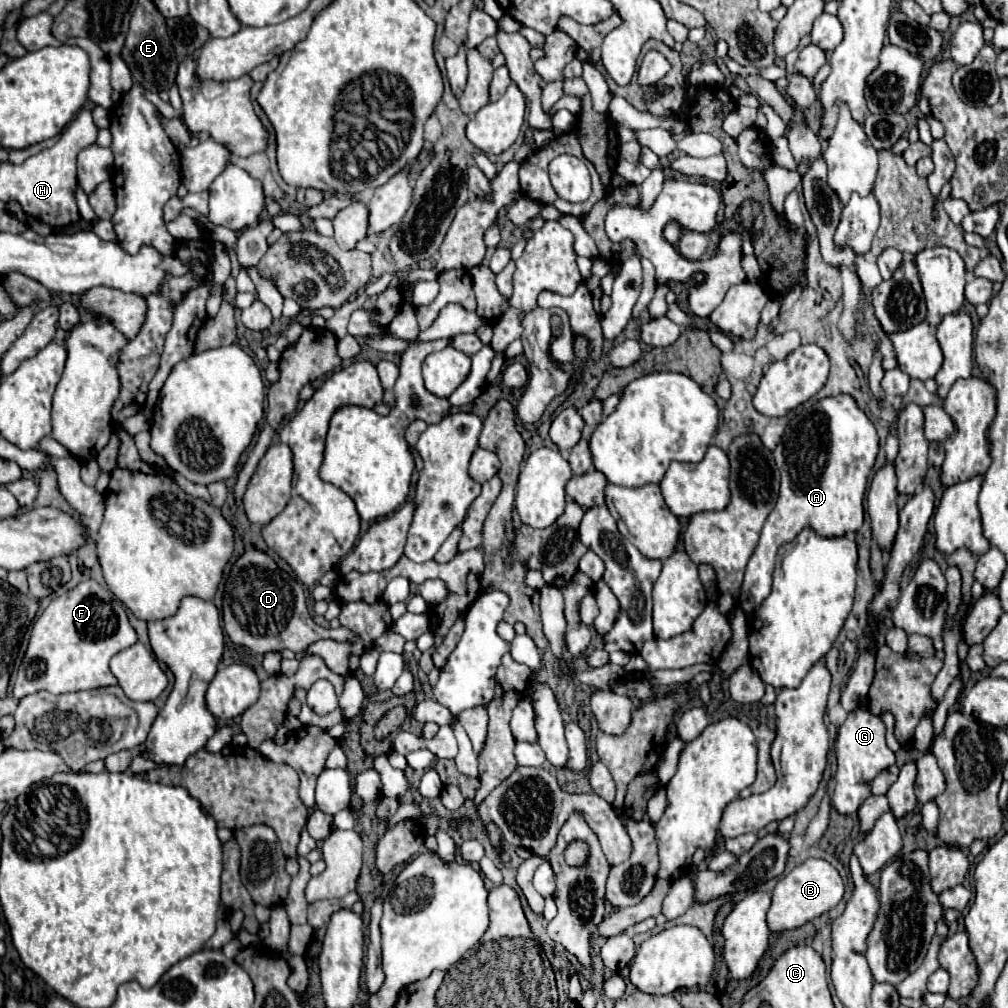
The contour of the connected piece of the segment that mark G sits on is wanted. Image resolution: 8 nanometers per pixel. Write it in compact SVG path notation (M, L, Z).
M857 709L851 711L847 721L839 727L839 737L837 737L837 775L835 775L835 793L831 797L833 807L841 815L853 815L859 805L871 795L871 781L887 767L895 763L893 751L885 743L885 725L879 715L869 713L867 709Z

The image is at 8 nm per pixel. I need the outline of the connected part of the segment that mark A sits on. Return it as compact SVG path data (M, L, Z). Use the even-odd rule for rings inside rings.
M837 395L831 399L811 401L811 403L805 403L801 409L797 409L797 413L791 417L785 429L781 443L773 451L775 465L781 473L781 491L779 491L775 509L769 513L761 529L761 539L757 543L757 549L745 567L745 579L743 579L741 597L739 597L745 609L749 609L747 605L751 603L757 611L763 599L767 599L767 595L771 593L771 575L775 567L777 549L785 543L791 543L805 527L811 527L821 537L843 537L847 533L859 531L859 527L863 525L863 497L867 489L867 479L873 469L877 451L879 451L879 437L875 433L875 427L863 415L863 411L855 407L855 401L849 395Z

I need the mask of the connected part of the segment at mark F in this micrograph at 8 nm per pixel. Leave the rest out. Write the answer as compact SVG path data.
M83 581L75 589L55 597L33 623L29 647L13 685L13 697L23 699L37 691L61 695L117 685L115 675L109 671L109 661L133 643L137 643L137 633L129 625L123 603L97 581Z

